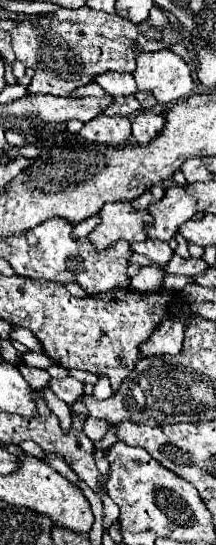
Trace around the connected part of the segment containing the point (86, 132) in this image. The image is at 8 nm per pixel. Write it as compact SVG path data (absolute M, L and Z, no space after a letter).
M98 115L92 121L84 123L80 135L92 143L104 143L112 147L124 147L130 143L130 119L128 117L106 117Z

